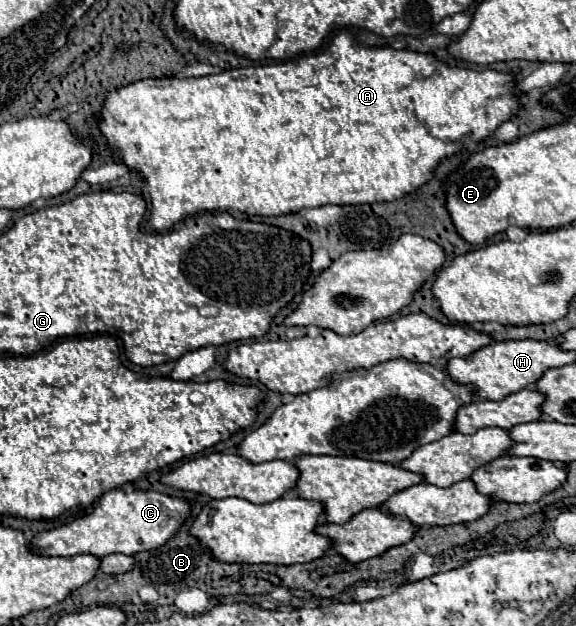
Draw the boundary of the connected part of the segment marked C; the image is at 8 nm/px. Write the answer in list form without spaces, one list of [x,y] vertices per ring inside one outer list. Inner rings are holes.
[[[113,489],[105,493],[99,505],[83,517],[61,525],[51,531],[43,531],[33,537],[33,549],[39,555],[59,555],[73,557],[79,553],[91,553],[97,557],[105,557],[111,553],[135,555],[139,551],[151,551],[165,545],[185,523],[191,513],[191,503],[183,497],[163,495],[159,491],[149,489]]]

